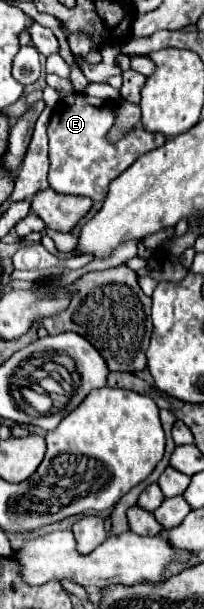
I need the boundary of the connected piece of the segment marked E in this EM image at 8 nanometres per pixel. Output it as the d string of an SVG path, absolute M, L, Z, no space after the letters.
M70 94L62 98L50 118L50 188L60 194L88 196L94 202L102 202L108 194L108 186L116 180L134 160L166 142L164 134L152 134L142 126L126 132L118 142L108 140L108 130L114 126L116 110L100 98L88 98L86 94Z

